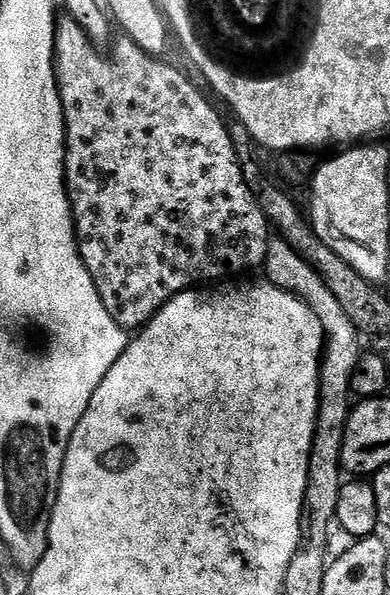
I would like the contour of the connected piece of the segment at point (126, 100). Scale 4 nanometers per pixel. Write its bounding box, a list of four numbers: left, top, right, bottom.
[56,16,270,332]

